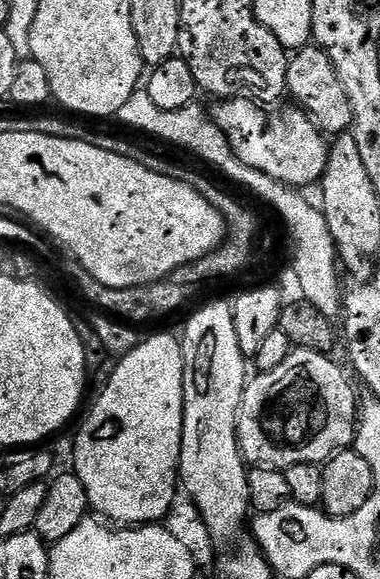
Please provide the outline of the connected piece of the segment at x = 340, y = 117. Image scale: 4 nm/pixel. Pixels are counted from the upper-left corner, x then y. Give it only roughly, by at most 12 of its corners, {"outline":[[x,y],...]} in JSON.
{"outline":[[310,44],[290,57],[285,88],[322,134],[355,111],[331,56]]}

